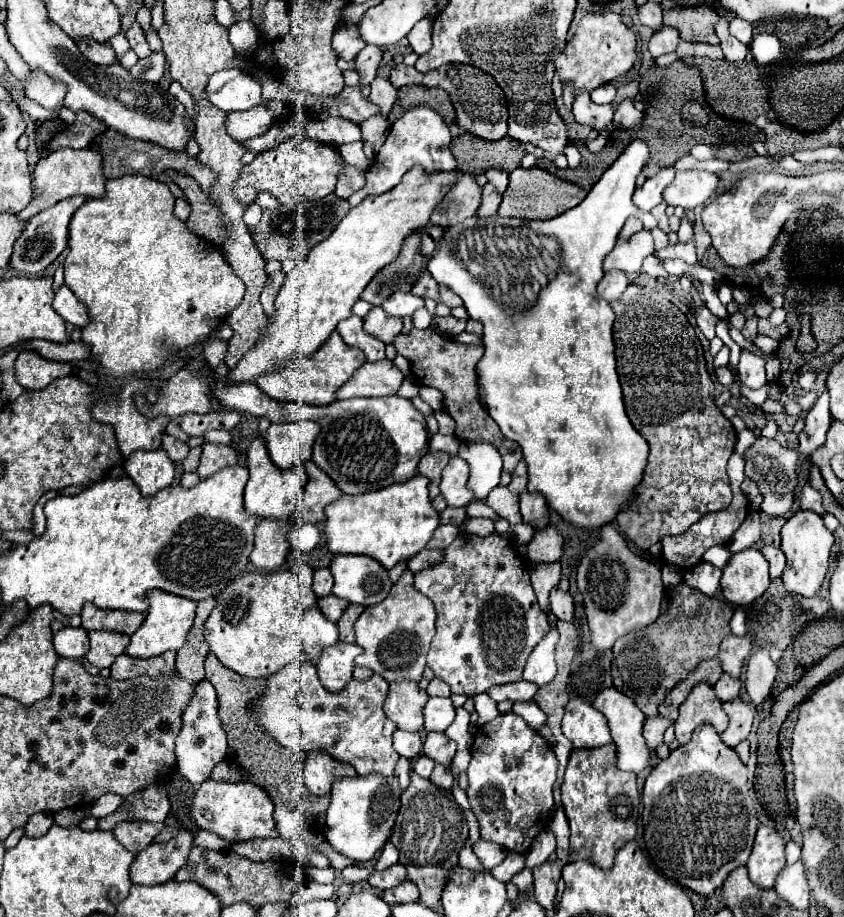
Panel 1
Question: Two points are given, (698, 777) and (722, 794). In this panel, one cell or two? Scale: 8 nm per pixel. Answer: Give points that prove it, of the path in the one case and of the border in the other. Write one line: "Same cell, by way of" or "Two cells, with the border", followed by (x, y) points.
Same cell, by way of (707, 794), (723, 798)

